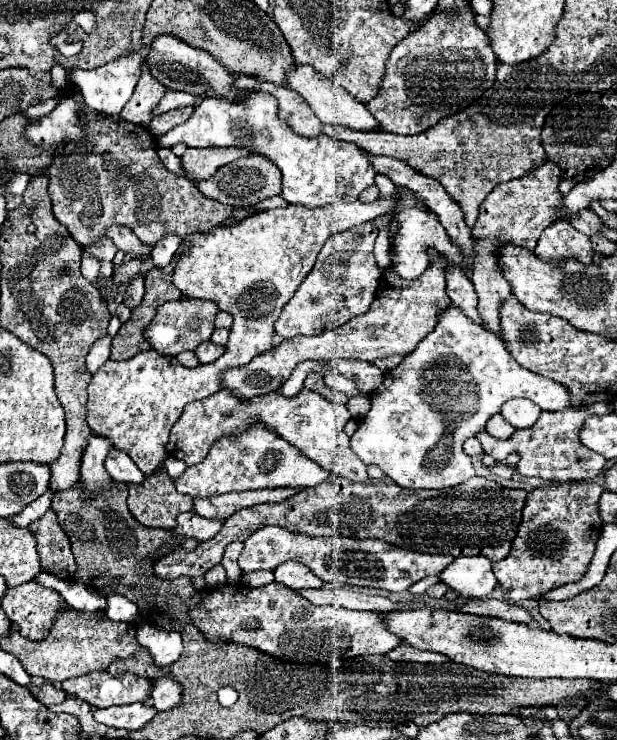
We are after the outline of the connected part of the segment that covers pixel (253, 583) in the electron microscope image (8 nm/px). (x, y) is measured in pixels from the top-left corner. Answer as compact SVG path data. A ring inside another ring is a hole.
M252 571L242 575L242 583L248 587L264 587L274 581L274 571Z

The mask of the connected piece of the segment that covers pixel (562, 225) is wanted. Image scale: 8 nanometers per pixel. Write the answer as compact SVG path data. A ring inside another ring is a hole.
M554 221L554 225L542 231L534 253L544 261L574 257L582 263L590 263L594 249L588 235L580 233L566 221Z

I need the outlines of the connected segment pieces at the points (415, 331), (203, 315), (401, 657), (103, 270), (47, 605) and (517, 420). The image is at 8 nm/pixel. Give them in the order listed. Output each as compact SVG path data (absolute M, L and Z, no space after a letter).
M438 259L428 265L426 273L418 281L404 281L392 269L388 269L378 287L378 297L372 303L368 313L354 317L346 325L312 335L312 337L292 337L284 339L282 343L268 349L268 353L260 353L248 365L232 367L222 373L222 387L232 391L238 399L252 399L256 395L266 395L278 391L280 385L290 377L296 363L306 359L362 359L362 361L376 361L390 355L408 355L416 349L416 345L434 331L436 313L450 303L446 295L446 279L444 279L446 261Z
M176 299L170 303L164 303L158 311L152 323L144 331L144 339L152 345L154 351L176 357L182 351L194 351L200 343L210 341L210 335L214 331L214 315L218 313L218 305L212 301L202 299Z
M400 645L400 647L392 649L386 657L392 659L392 661L400 661L400 663L432 663L432 665L440 665L440 663L446 663L448 661L440 653L420 651L420 649L414 649L410 645Z
M102 237L96 245L89 247L82 247L83 254L96 255L100 261L102 261L102 267L100 267L100 275L98 277L112 277L112 259L116 255L116 245L108 239L108 237Z
M24 583L8 589L2 599L2 607L8 619L20 627L22 635L30 639L42 639L60 609L62 597L54 589L46 589L38 583Z
M516 397L516 399L510 399L502 405L500 409L500 415L516 429L524 429L524 427L530 427L530 423L534 423L538 417L540 417L540 407L534 405L532 401L528 399L522 399L522 397Z

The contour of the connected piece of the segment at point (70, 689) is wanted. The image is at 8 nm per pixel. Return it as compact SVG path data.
M94 671L76 679L66 679L62 689L68 695L80 697L94 707L112 707L128 703L144 703L152 693L152 679L134 673L110 675L108 671Z

